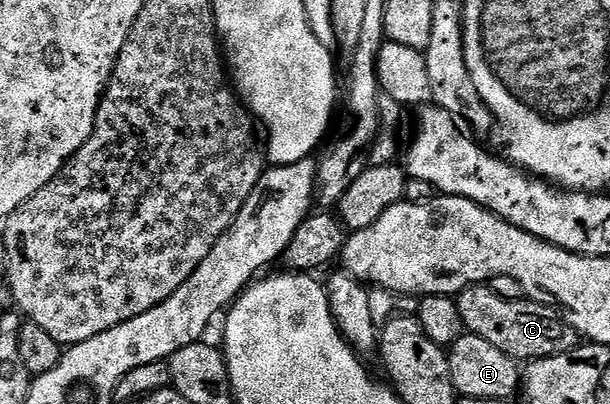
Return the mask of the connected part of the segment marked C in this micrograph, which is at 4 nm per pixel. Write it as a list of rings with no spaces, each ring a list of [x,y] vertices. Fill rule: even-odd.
[[[483,284],[463,289],[456,297],[456,302],[465,330],[486,339],[486,343],[494,343],[498,351],[506,351],[506,355],[510,355],[515,361],[531,363],[543,357],[569,353],[578,344],[576,330],[566,324],[555,309],[537,301],[502,299],[502,295]]]

